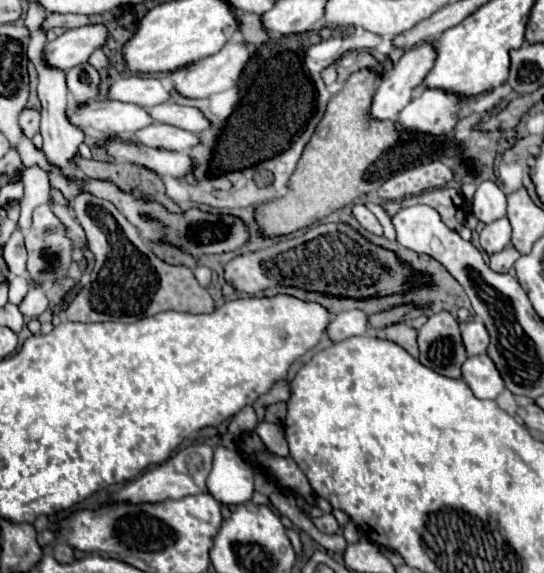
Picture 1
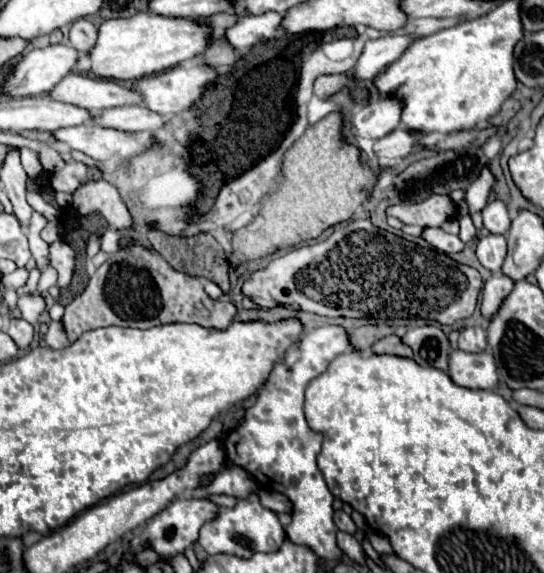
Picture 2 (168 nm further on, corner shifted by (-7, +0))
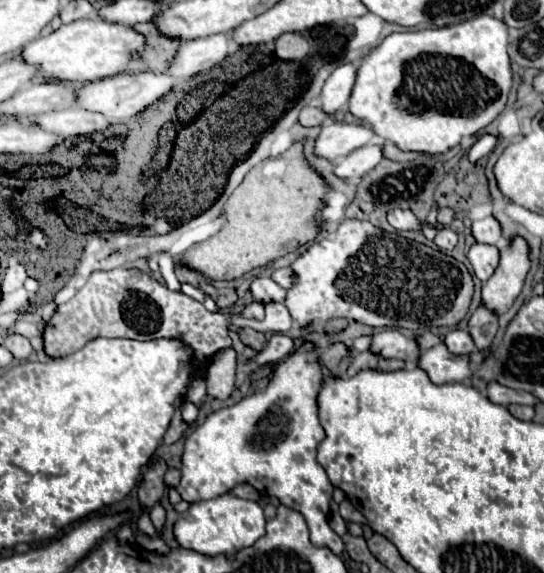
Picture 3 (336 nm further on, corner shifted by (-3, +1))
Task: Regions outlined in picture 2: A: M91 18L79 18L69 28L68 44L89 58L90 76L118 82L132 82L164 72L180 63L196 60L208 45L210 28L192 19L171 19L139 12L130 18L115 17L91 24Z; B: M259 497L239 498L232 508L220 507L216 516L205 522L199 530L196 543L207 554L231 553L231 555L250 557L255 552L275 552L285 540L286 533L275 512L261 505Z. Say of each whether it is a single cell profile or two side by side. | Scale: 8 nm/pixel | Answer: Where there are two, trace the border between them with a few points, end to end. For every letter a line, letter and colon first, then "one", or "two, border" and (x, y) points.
A: two, border (97, 24), (95, 41), (84, 55)
B: one

